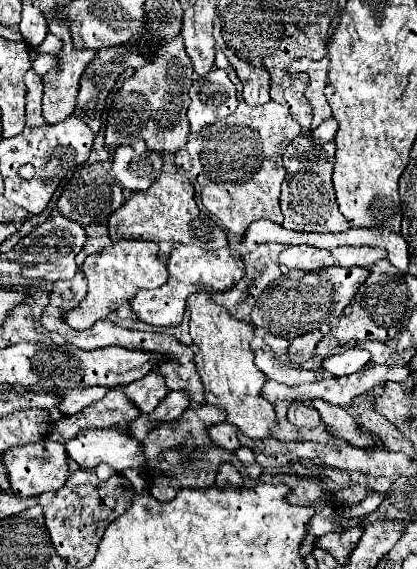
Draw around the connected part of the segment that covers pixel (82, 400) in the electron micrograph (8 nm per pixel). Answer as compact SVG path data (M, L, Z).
M94 386L94 388L76 388L76 390L68 390L66 398L62 398L62 412L66 416L80 412L82 408L86 408L92 402L98 402L100 398L104 398L106 388L102 386Z

